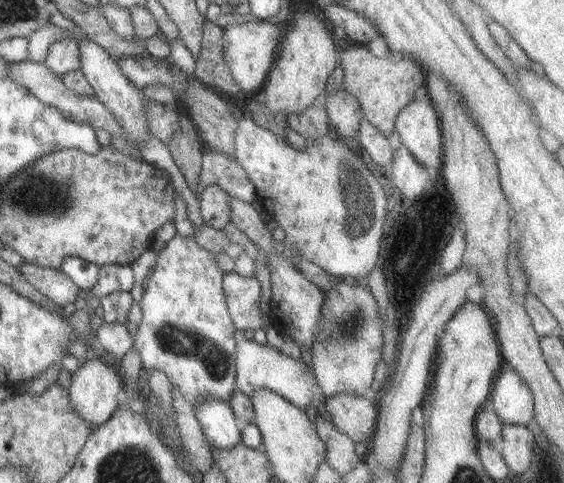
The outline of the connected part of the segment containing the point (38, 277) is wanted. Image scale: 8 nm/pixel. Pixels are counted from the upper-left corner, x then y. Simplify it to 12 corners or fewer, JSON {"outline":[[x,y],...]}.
{"outline":[[24,261],[25,281],[55,304],[73,303],[80,288],[60,269]]}

